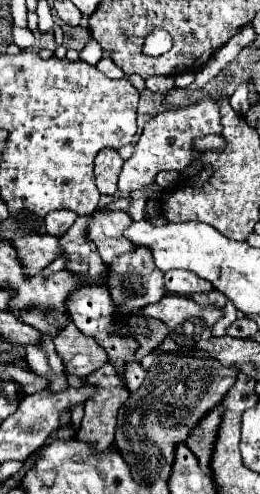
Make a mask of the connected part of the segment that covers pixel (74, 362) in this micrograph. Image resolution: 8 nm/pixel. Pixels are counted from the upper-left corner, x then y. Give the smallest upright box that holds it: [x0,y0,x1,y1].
[54,326,106,378]

